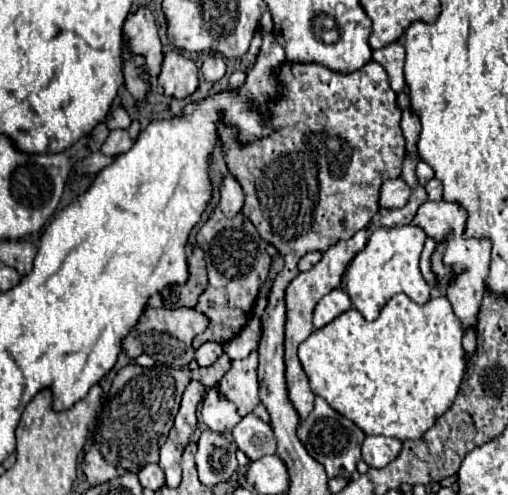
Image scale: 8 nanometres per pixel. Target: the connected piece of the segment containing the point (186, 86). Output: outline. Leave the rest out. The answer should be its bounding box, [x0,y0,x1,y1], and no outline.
[159,52,197,98]

